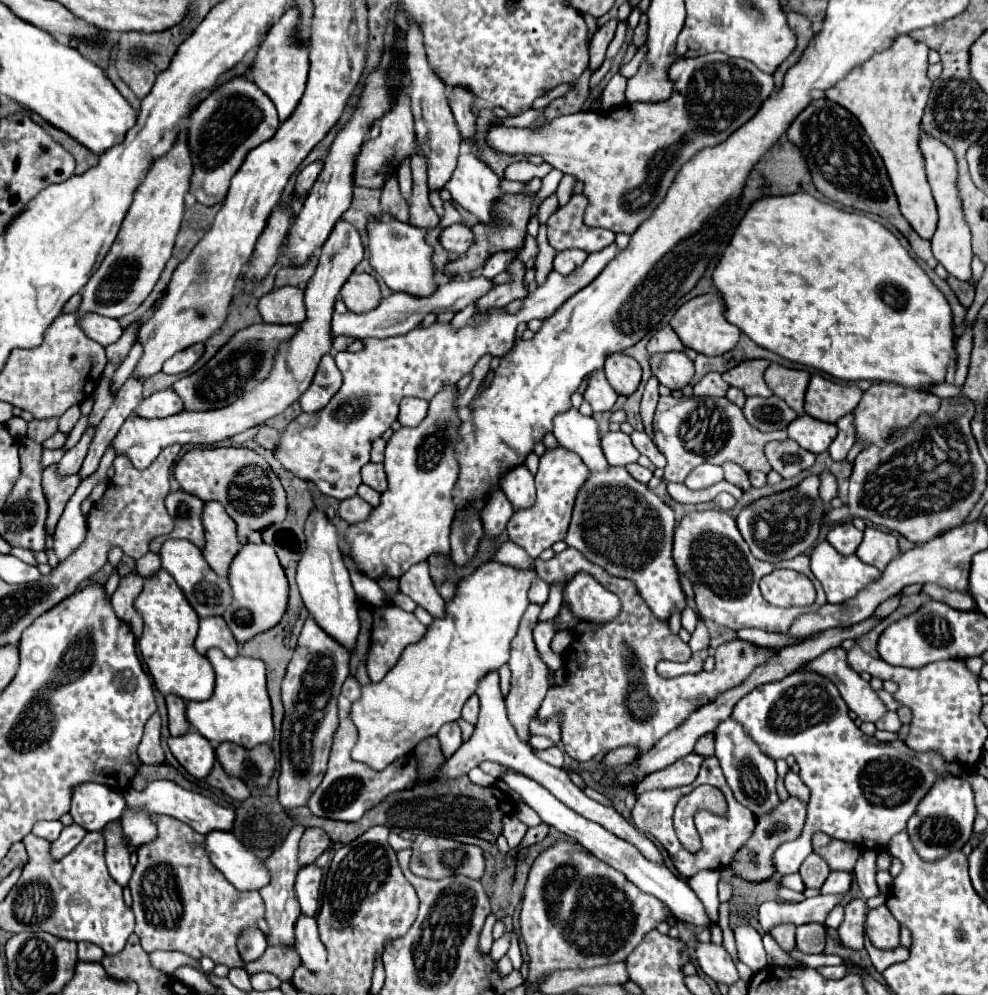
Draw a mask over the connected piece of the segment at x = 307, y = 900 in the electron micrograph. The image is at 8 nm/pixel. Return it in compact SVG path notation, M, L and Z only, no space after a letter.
M309 864L299 870L295 882L295 898L301 906L301 912L307 916L315 916L319 907L320 886L323 870L315 864Z

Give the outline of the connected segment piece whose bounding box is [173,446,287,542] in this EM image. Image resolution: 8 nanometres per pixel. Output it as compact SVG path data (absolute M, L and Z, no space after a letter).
M193 448L189 450L173 470L181 488L203 502L219 502L237 524L237 536L247 542L247 534L253 530L265 530L267 526L285 520L287 498L279 478L271 472L269 464L249 448Z

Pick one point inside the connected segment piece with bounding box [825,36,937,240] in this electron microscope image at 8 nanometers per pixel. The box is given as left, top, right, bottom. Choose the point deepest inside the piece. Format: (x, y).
(888, 93)

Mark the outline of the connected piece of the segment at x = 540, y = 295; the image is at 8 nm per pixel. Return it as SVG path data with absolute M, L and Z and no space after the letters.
M611 244L601 252L589 254L587 260L569 276L561 276L553 270L545 284L539 284L523 300L521 310L515 314L503 308L491 308L481 312L487 314L485 320L477 322L475 318L469 318L469 322L461 328L451 326L451 322L433 322L431 326L419 324L405 336L365 338L365 350L361 352L339 352L335 362L343 374L341 390L321 412L301 414L287 426L281 434L275 458L299 478L311 480L327 496L337 500L355 496L361 484L361 466L369 462L371 444L397 420L401 398L419 396L423 400L431 400L439 390L443 390L443 386L453 386L469 374L481 356L507 354L513 348L515 330L521 322L529 322L533 318L543 320L553 314L567 298L595 280L617 252L617 246Z

